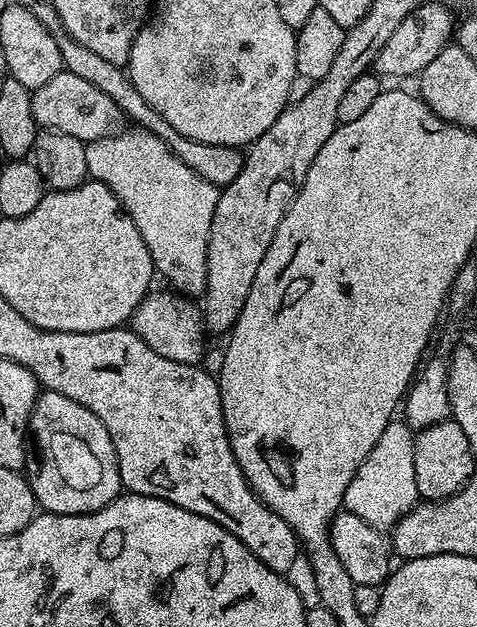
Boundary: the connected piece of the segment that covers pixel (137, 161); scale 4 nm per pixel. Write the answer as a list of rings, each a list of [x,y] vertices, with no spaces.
[[[129,126],[126,132],[88,141],[85,153],[89,176],[110,188],[143,234],[154,269],[160,275],[162,272],[178,293],[200,297],[207,282],[207,242],[219,190],[207,178],[199,178],[191,166],[183,166],[146,128]]]

